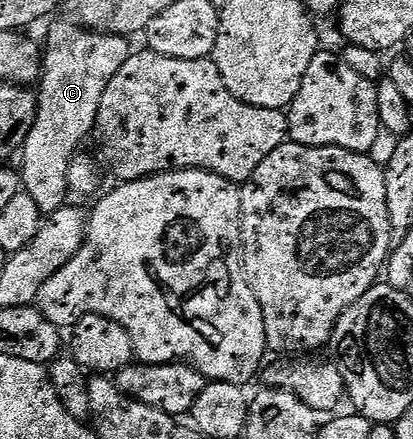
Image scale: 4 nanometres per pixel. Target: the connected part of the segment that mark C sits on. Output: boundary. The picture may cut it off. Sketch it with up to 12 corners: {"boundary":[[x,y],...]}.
{"boundary":[[75,21],[42,43],[36,120],[19,152],[23,194],[47,217],[114,73],[122,35]]}

